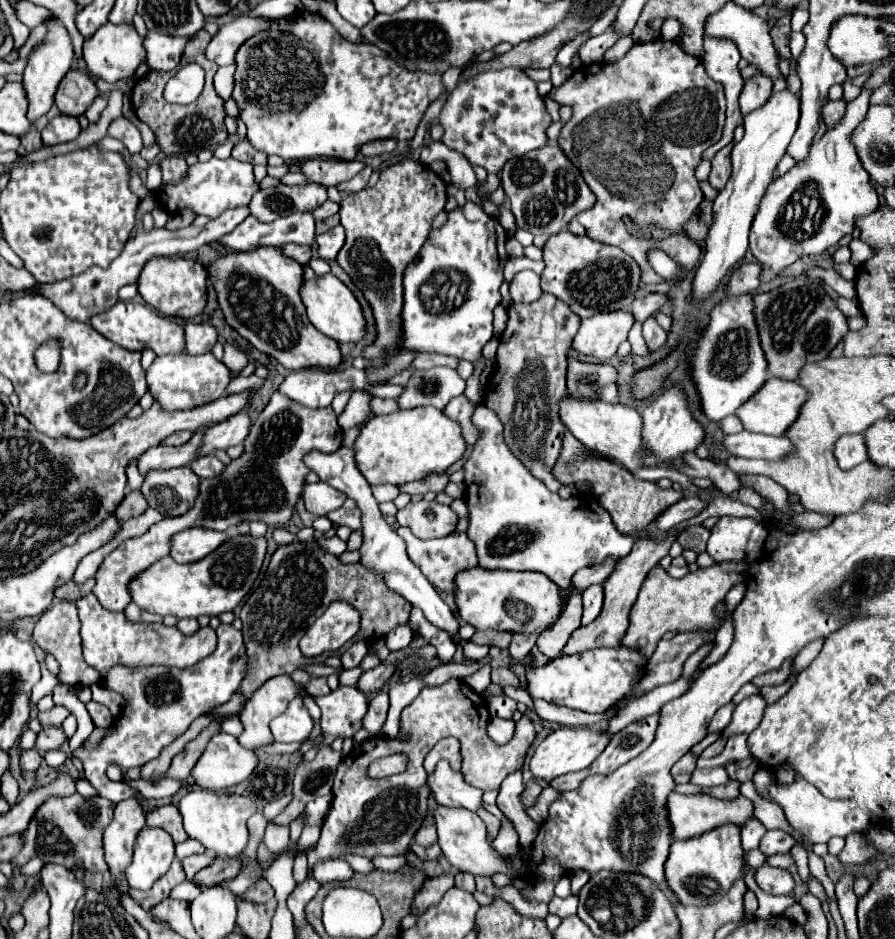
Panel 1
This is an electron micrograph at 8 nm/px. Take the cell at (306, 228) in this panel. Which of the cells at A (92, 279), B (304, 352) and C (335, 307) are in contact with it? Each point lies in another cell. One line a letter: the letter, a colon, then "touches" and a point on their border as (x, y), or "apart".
A: touches (233, 228)
B: touches (255, 250)
C: apart

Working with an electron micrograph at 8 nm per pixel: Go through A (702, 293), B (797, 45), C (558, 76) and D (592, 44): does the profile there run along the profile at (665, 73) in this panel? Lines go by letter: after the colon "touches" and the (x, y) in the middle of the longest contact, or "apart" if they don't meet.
A: touches (700, 259)
B: apart
C: touches (565, 80)
D: touches (591, 63)

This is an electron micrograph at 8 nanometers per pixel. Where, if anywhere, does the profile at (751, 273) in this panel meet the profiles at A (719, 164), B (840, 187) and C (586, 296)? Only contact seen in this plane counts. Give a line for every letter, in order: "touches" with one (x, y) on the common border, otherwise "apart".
A: apart
B: touches (761, 271)
C: apart

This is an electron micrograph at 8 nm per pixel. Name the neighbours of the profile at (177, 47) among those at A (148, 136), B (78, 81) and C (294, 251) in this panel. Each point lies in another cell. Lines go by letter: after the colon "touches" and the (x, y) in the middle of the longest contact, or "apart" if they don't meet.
A: apart
B: apart
C: apart

